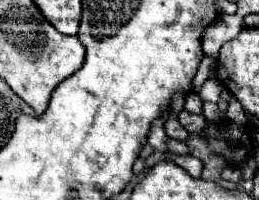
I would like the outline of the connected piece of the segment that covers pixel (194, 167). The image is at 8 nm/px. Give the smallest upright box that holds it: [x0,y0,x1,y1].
[169,156,203,176]

